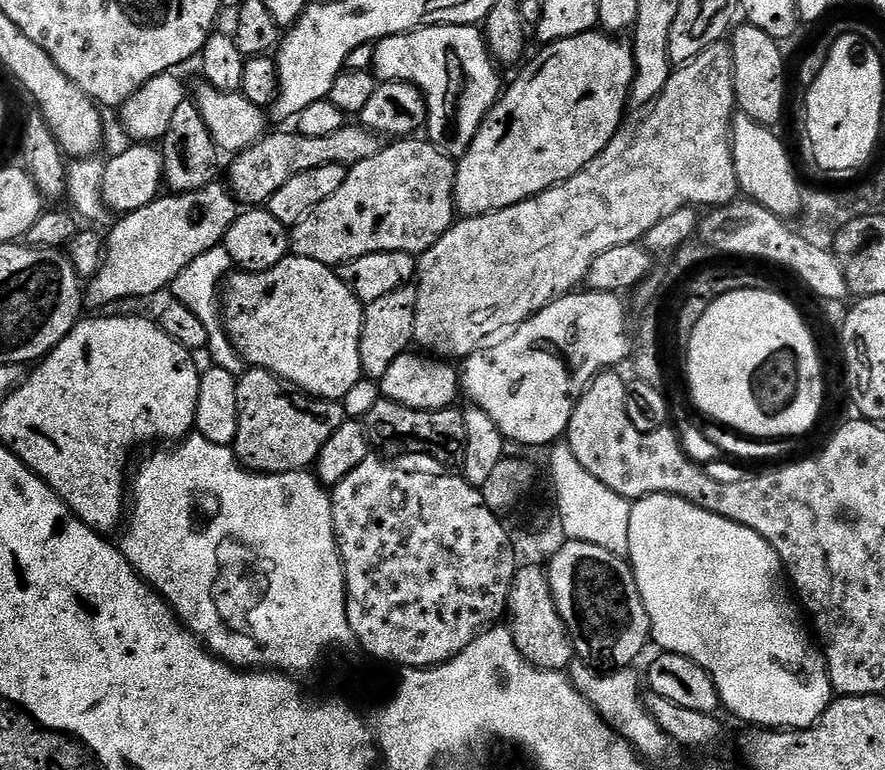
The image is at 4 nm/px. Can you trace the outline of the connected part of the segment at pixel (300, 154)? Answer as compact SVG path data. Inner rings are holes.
M356 122L345 123L343 128L334 130L334 134L326 134L322 138L310 138L295 130L272 130L254 146L231 157L232 165L228 168L226 183L241 205L264 206L274 190L279 190L285 182L290 182L294 174L302 174L302 170L314 170L314 166L331 164L349 169L358 162L366 162L366 158L374 158L374 154L378 154L381 147L381 137Z

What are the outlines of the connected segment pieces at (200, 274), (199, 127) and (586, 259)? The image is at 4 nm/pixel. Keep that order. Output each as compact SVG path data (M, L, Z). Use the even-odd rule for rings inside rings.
M222 246L211 248L206 250L206 254L202 254L202 258L194 258L194 262L190 262L190 266L186 266L186 270L182 270L182 274L178 274L178 278L173 280L170 285L170 292L174 299L182 302L182 306L186 306L186 310L193 312L202 321L202 326L206 328L206 338L208 339L206 356L212 359L209 361L215 367L226 370L231 376L239 378L245 370L246 362L229 338L227 330L224 329L222 315L222 285L233 268L230 254L226 254L226 250Z
M186 98L179 104L170 121L170 130L166 130L159 149L164 155L164 184L169 193L193 192L202 190L202 186L217 183L216 171L220 168L222 153L210 130L206 130L206 121L202 118L202 110L198 110L195 99Z
M721 42L710 46L702 54L698 54L698 58L694 58L691 64L677 67L666 82L662 94L658 94L656 101L643 113L643 116L645 115L644 121L633 132L627 132L627 130L617 132L615 138L606 146L606 150L602 150L602 154L598 154L598 158L594 158L594 162L587 164L581 172L542 194L532 196L514 206L506 206L506 210L498 210L485 216L457 219L452 228L446 230L446 234L442 234L442 238L438 238L438 242L434 242L434 246L430 246L430 250L419 253L418 279L414 284L416 309L414 310L414 330L412 331L413 341L417 345L420 343L422 346L420 348L433 357L443 358L448 362L463 361L480 351L485 342L517 328L519 324L529 320L534 313L542 311L551 300L556 300L559 296L567 296L573 290L579 289L587 281L592 260L598 258L598 254L606 254L606 250L614 250L614 246L626 246L643 241L644 235L650 230L654 230L654 226L658 226L658 222L662 222L662 218L670 218L670 214L683 208L701 206L700 204L708 204L707 206L731 204L733 200L737 199L740 192L740 183L736 177L734 158L732 157L732 121L737 112L732 49L727 43Z

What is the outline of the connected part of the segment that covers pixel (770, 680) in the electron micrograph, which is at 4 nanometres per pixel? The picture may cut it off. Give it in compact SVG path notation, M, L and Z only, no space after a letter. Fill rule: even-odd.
M647 496L632 504L628 556L636 585L642 594L642 602L646 606L646 614L650 618L651 639L654 644L657 644L664 652L677 652L682 658L690 658L695 664L702 666L702 670L706 670L710 674L710 678L718 690L723 711L733 712L738 719L745 720L748 726L773 730L809 728L811 724L820 721L822 714L832 705L834 699L832 683L828 677L828 666L824 663L821 649L814 643L813 637L806 627L805 617L790 591L784 563L780 561L780 555L770 546L770 542L766 542L766 538L762 538L754 530L750 530L738 522L730 522L718 514L710 514L706 510L695 508L689 500L684 500L680 496Z

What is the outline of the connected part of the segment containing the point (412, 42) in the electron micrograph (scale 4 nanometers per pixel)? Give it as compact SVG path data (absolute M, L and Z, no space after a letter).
M443 24L429 28L416 28L412 32L403 32L388 36L375 45L376 53L372 68L381 81L400 80L404 84L413 84L424 95L428 122L427 139L435 148L440 148L448 156L459 158L468 151L470 142L474 142L474 134L482 126L486 114L500 97L502 83L492 53L488 51L488 41L483 31L471 24Z

